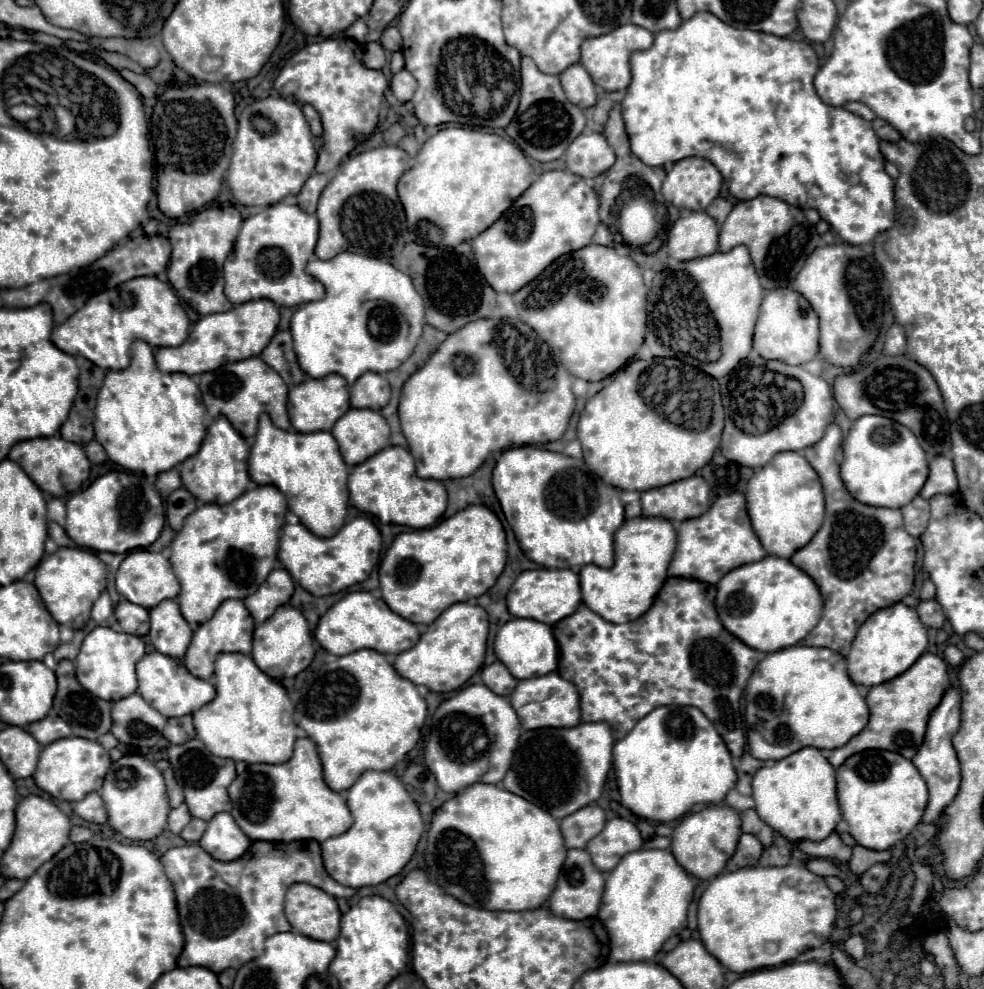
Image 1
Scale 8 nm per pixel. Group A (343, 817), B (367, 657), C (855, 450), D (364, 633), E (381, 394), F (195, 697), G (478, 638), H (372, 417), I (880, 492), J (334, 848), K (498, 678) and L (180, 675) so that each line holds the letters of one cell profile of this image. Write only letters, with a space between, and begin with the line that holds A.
A
B
C I
D
E
F L
G
H
J
K

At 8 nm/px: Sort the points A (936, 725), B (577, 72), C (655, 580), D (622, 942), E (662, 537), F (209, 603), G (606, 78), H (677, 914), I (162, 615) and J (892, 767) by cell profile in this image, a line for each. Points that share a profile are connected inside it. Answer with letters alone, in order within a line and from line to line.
A
B
C E
D H
F
G
I
J

